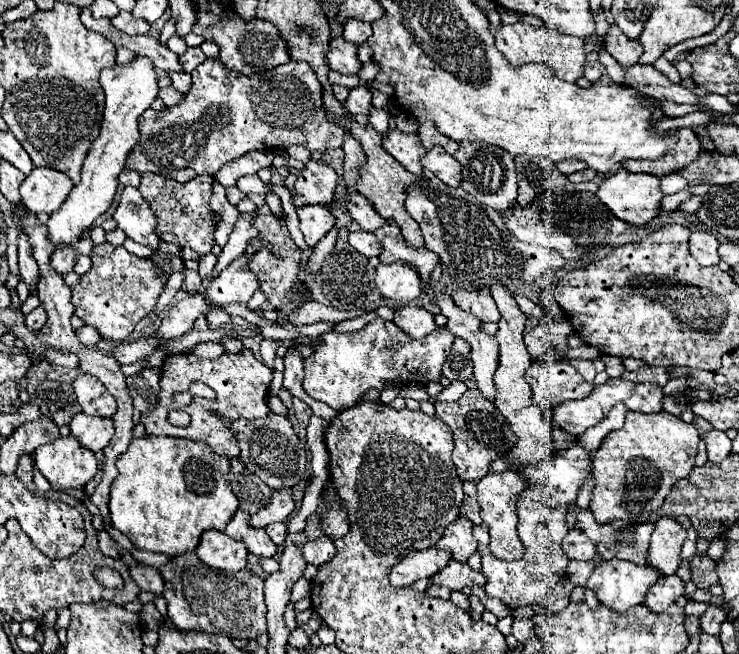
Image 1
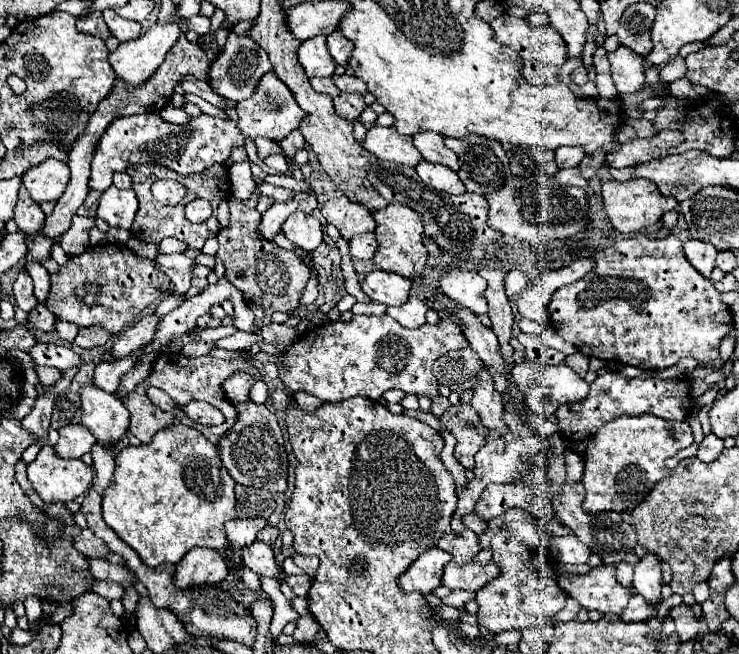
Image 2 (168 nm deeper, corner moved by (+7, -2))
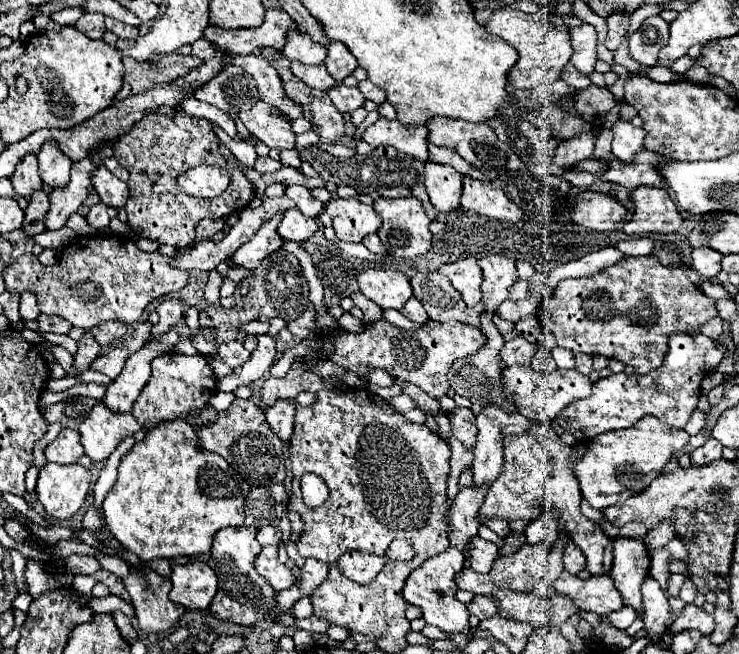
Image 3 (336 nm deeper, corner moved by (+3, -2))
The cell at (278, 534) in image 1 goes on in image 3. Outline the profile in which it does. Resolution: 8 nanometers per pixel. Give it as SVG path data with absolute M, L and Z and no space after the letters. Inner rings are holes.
M263 526L257 530L257 540L261 546L269 546L269 544L279 544L281 542L281 530L275 526Z

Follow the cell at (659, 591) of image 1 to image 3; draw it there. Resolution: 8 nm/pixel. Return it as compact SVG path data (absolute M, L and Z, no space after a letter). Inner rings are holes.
M623 606L621 610L613 612L613 614L607 614L607 620L611 626L619 628L619 630L625 630L631 626L631 622L637 620L637 610L633 610L631 606Z

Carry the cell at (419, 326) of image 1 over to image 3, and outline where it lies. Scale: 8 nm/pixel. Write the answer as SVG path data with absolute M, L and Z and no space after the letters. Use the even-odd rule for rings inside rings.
M409 298L409 300L405 302L405 306L401 308L401 312L403 312L409 320L413 320L413 322L417 322L417 324L423 324L423 322L429 320L425 308L421 306L421 302L417 302L417 298Z

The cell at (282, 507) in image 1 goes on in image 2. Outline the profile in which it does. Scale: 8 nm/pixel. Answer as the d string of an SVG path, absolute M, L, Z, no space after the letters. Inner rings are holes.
M251 518L251 520L231 520L225 524L225 532L227 532L227 538L229 538L229 544L231 544L231 552L229 552L229 558L235 562L235 564L241 564L241 554L239 554L239 548L243 546L249 546L257 532L261 528L265 528L267 520L265 518Z

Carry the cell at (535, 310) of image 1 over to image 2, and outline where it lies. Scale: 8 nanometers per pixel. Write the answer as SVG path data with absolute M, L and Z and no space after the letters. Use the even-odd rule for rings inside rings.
M511 270L507 276L505 276L505 290L507 290L507 296L509 298L517 298L527 286L527 278L523 272L519 270Z

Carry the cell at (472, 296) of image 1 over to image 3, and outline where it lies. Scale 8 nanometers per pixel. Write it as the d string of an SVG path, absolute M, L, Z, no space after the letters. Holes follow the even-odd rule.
M469 256L465 260L457 260L451 264L443 264L441 274L445 274L455 290L461 292L465 304L473 308L481 300L481 268L475 260L475 256Z

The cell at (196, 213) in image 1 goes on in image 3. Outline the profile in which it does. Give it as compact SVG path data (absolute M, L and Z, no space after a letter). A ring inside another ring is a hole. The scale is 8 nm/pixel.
M175 110L175 116L149 114L149 118L143 118L137 126L133 126L133 130L129 134L125 134L125 138L117 140L117 144L113 146L113 156L117 158L117 162L121 166L125 166L129 170L129 180L127 180L129 200L125 204L125 210L127 210L127 216L129 216L129 226L137 236L149 238L149 240L159 240L161 244L171 244L175 248L185 248L193 242L195 226L203 218L213 218L213 220L227 218L235 212L241 212L245 206L249 206L249 202L255 198L255 188L253 188L251 180L245 176L245 172L241 170L243 164L237 162L237 160L227 160L221 154L219 144L221 144L221 140L213 132L213 124L209 120L189 116L183 110ZM197 164L217 164L217 166L223 166L231 172L233 182L229 184L229 188L219 198L197 198L197 196L185 194L175 184L177 176L181 176L185 170L189 170Z

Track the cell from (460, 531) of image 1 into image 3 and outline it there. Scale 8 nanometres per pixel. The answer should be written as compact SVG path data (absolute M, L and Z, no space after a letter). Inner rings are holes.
M473 538L473 542L469 542L469 566L471 570L479 572L479 574L487 574L495 560L499 558L499 548L493 542L487 542L483 538Z

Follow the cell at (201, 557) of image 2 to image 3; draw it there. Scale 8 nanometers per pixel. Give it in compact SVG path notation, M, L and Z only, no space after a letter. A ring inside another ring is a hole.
M189 562L189 564L173 564L173 574L171 574L171 592L169 592L169 598L175 602L175 604L181 604L185 606L187 610L205 610L213 596L217 594L217 576L215 572L203 564L203 562Z

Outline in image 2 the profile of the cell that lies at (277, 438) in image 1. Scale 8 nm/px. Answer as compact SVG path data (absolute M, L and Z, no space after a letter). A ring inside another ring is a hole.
M235 404L239 412L239 422L229 430L229 434L221 436L219 456L223 466L229 470L231 478L245 486L265 488L271 494L287 490L287 448L283 440L283 430L275 418L275 414L265 404Z

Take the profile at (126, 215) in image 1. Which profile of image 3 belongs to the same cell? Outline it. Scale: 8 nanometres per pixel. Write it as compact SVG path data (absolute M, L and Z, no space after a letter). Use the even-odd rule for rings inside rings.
M99 166L91 174L91 184L93 184L95 192L99 194L101 202L105 202L113 208L123 208L125 206L127 196L129 196L129 188L123 180L119 180L109 170L105 170L105 166Z

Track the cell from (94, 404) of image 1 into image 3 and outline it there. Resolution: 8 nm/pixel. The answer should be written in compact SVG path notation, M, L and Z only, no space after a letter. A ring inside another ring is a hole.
M105 404L95 406L89 418L81 424L81 444L85 454L93 460L107 460L109 454L117 448L117 444L129 436L139 432L141 426L131 414L109 414Z

